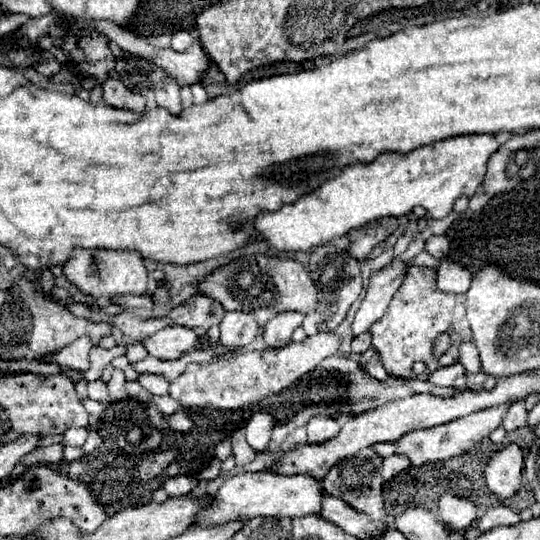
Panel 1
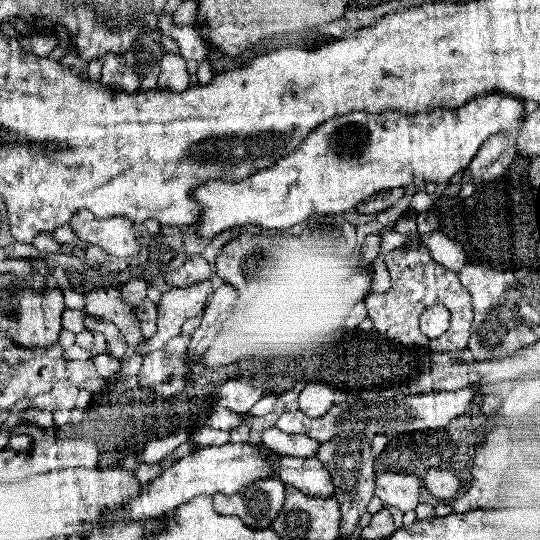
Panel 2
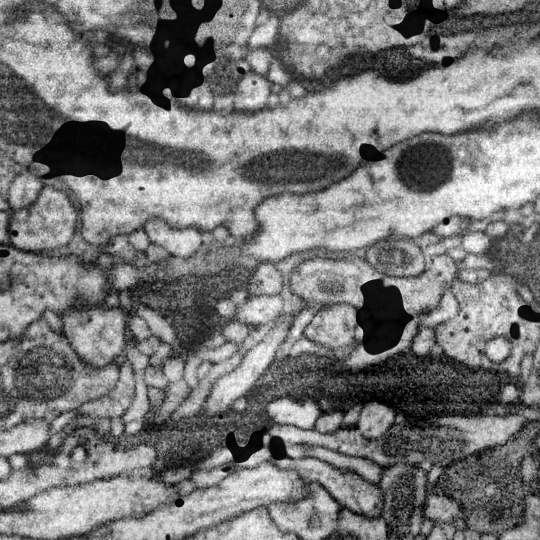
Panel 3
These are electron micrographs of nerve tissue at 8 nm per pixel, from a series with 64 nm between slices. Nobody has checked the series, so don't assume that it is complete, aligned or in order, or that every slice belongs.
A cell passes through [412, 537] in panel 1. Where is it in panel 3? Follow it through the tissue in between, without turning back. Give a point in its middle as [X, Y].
[439, 508]

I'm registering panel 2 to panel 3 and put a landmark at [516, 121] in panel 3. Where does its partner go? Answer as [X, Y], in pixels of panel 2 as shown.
[437, 92]

